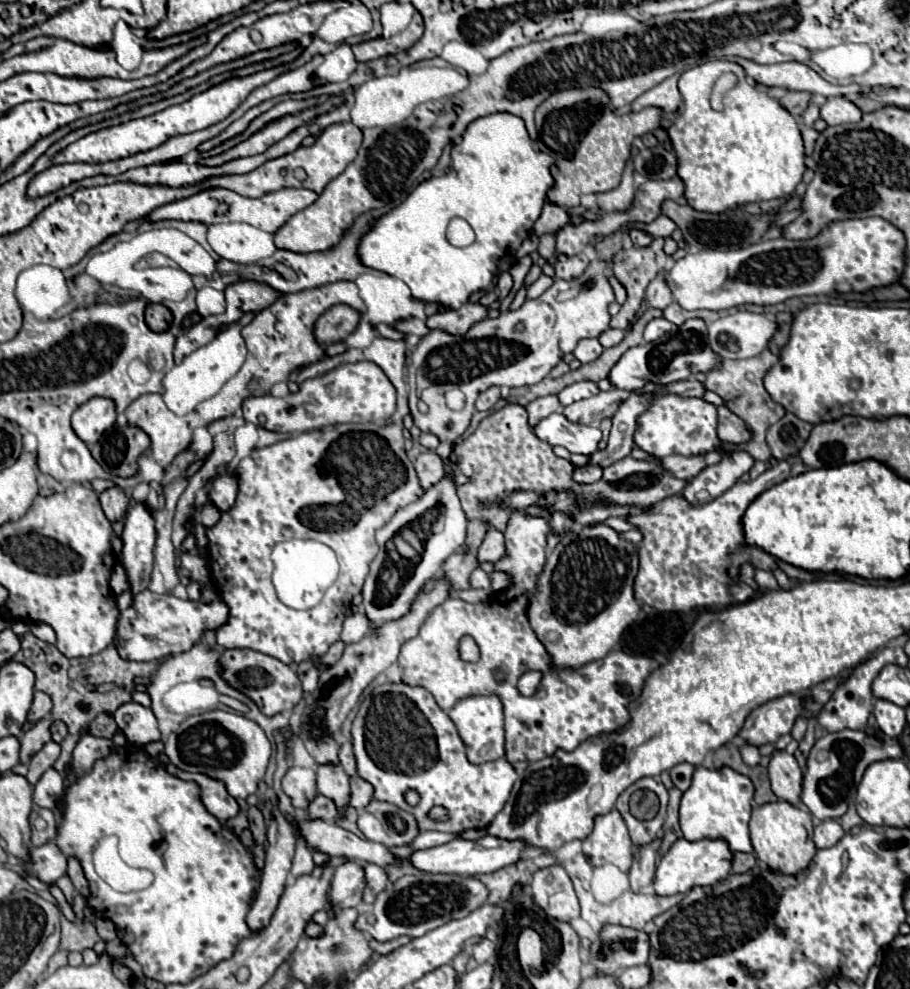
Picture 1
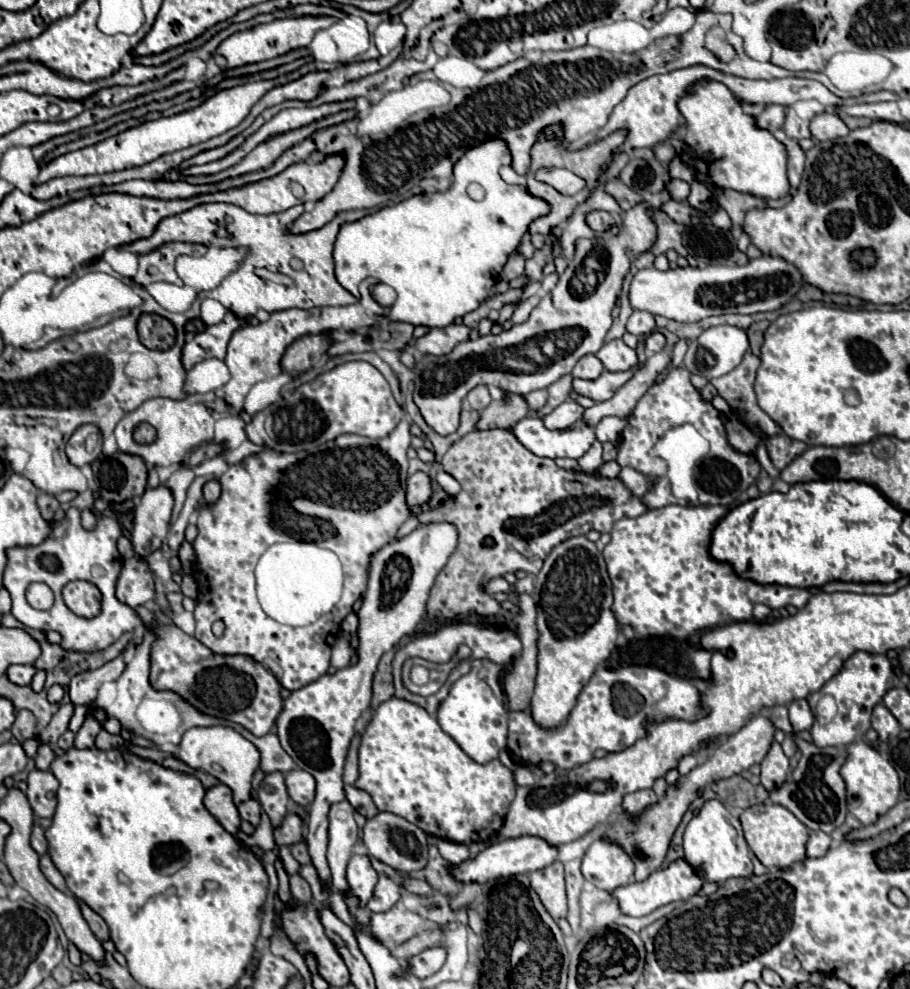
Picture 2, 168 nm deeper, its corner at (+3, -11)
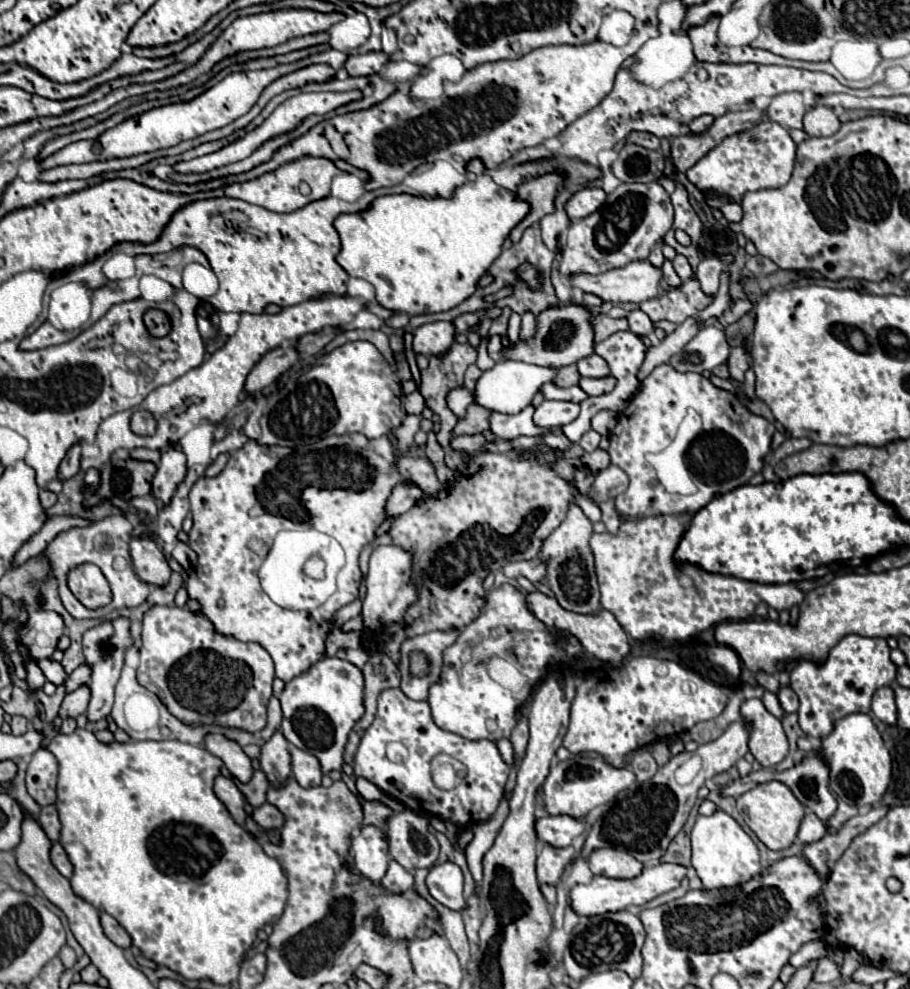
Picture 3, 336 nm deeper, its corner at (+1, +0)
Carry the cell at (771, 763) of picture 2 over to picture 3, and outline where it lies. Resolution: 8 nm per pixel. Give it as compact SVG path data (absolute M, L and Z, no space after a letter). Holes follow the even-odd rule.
M748 699L742 705L742 717L750 721L750 753L764 769L772 769L788 755L788 739L780 719L770 715L760 699Z

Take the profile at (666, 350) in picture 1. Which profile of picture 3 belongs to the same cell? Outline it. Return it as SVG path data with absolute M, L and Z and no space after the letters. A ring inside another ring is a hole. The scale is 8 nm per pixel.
M612 375L608 377L600 377L600 379L588 379L582 377L580 379L580 387L588 393L588 395L602 395L602 393L610 393L616 385L616 379Z

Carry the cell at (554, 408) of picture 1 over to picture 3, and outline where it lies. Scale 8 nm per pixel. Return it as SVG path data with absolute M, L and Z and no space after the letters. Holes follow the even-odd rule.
M568 365L566 369L560 369L556 373L556 377L552 379L552 383L556 387L572 387L572 385L578 385L578 381L580 381L580 373L578 373L576 365Z

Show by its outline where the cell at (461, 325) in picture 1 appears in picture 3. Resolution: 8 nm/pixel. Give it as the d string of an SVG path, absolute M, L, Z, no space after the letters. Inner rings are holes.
M434 321L414 331L414 351L420 355L438 355L454 343L456 327L452 321Z

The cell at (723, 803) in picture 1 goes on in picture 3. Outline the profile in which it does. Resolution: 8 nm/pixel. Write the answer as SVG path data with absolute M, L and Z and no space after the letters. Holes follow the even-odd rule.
M718 809L710 817L700 815L692 827L690 839L692 839L692 867L696 869L706 889L734 887L762 871L754 841L744 833L738 821L722 809Z

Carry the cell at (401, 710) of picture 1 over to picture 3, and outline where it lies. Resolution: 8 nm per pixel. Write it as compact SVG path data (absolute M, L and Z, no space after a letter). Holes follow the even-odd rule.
M386 689L378 697L378 711L374 723L366 729L354 757L354 775L364 777L382 789L388 797L400 801L414 813L438 817L458 827L470 827L488 821L504 797L504 785L510 767L502 761L494 741L468 741L456 733L440 729L426 701L408 699L400 689ZM388 743L402 743L408 749L406 761L390 761L386 757ZM450 755L466 767L462 783L450 791L442 791L432 781L432 759Z

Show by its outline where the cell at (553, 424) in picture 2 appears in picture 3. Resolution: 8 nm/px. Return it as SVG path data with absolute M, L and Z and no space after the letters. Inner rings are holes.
M544 401L536 407L534 423L542 427L558 427L574 421L578 417L580 405L572 401Z

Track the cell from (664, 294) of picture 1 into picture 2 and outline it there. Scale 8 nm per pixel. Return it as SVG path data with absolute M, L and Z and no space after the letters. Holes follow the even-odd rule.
M634 310L632 316L628 318L628 332L638 336L638 338L644 338L648 334L652 334L656 328L654 324L654 316L648 314L648 312L640 312L640 310Z

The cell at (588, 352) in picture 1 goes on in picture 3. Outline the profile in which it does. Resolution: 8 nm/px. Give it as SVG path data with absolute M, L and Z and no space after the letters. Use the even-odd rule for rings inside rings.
M596 353L580 359L580 361L576 363L576 367L578 367L578 371L580 371L582 377L596 377L596 379L598 379L598 377L610 375L610 369L608 369L606 361L604 361L600 355L596 355Z

